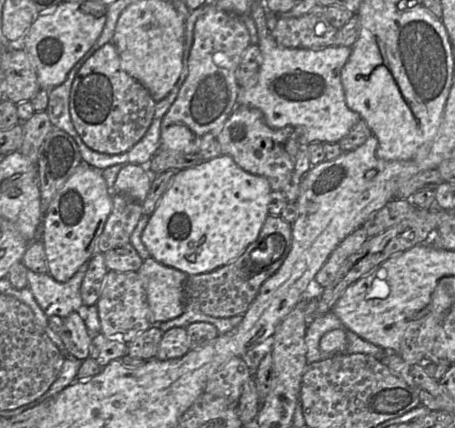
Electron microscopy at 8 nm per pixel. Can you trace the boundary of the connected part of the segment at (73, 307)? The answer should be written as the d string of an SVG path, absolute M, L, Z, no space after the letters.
M89 261L66 282L58 282L48 273L37 274L27 269L28 288L37 304L47 316L67 317L72 312L85 309L81 297L81 286Z

